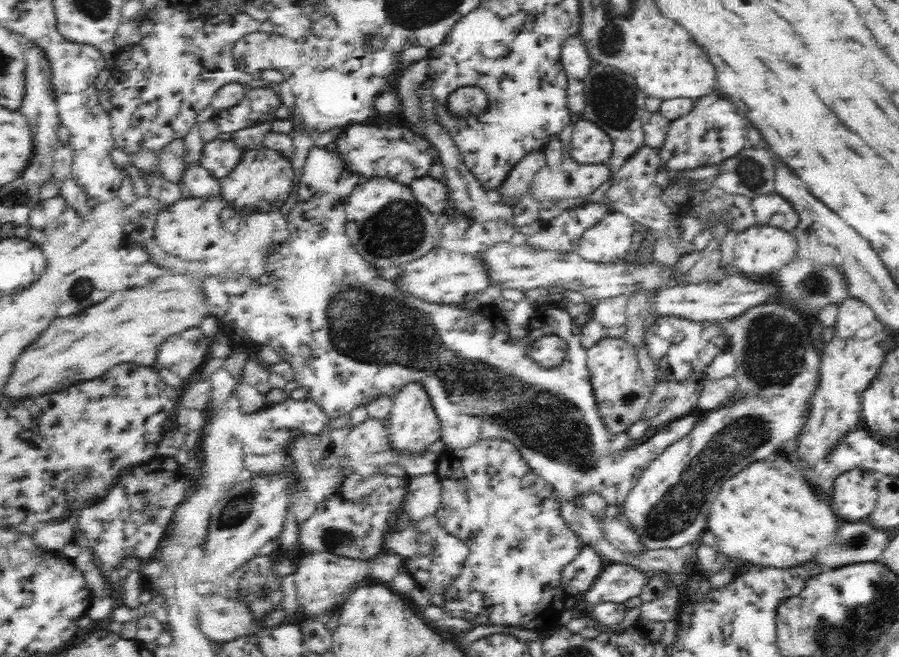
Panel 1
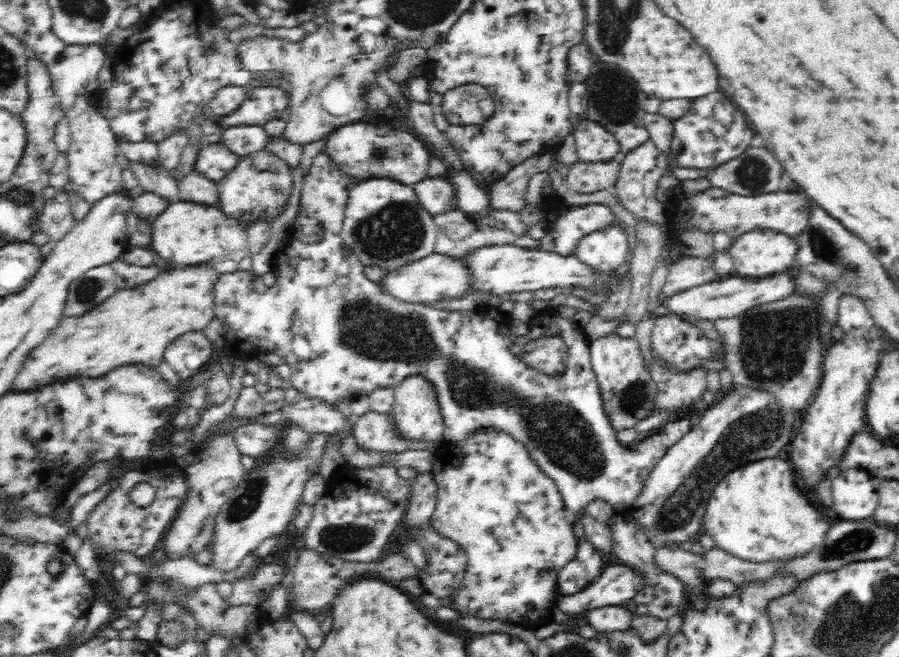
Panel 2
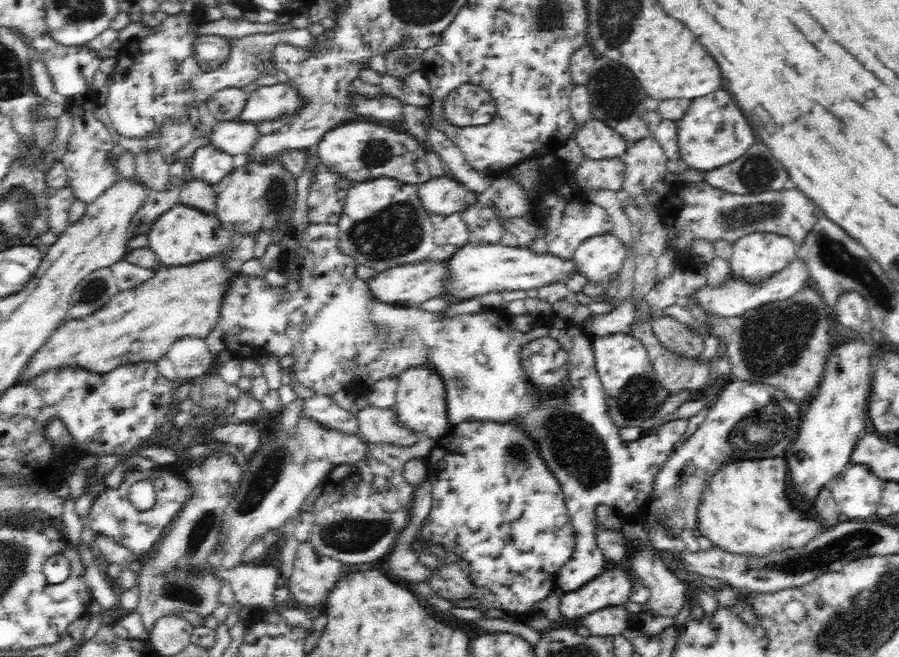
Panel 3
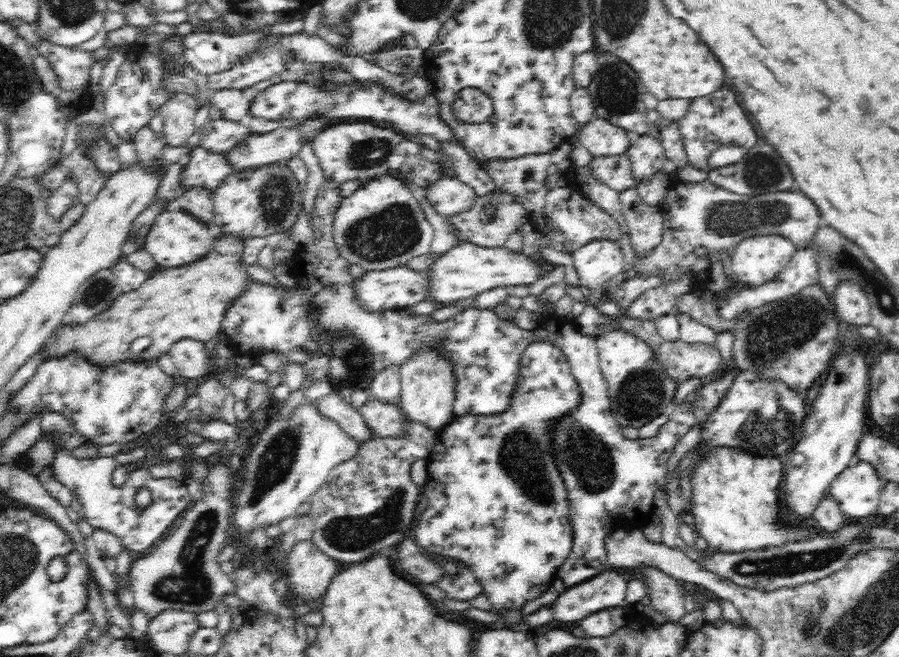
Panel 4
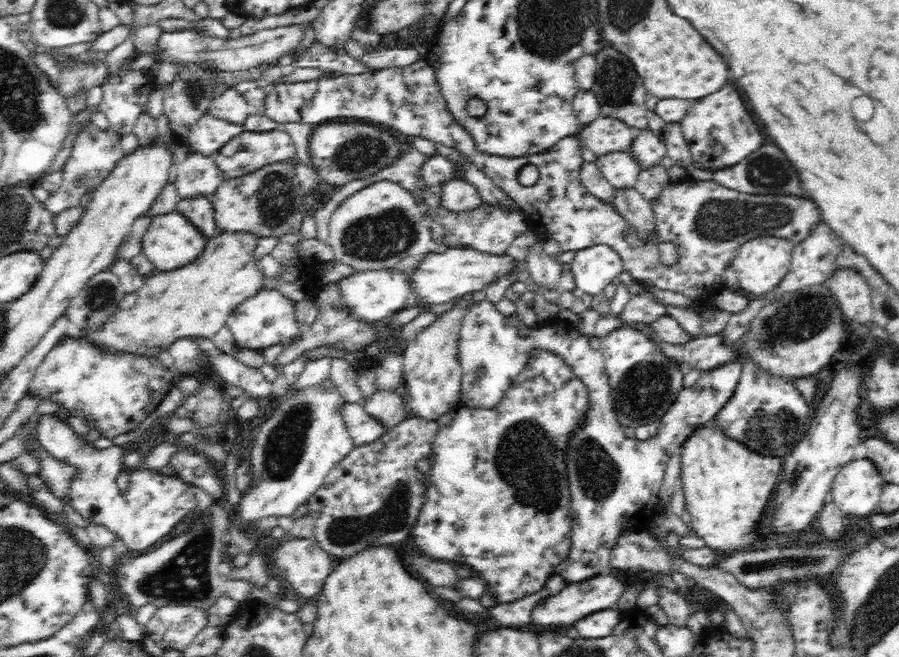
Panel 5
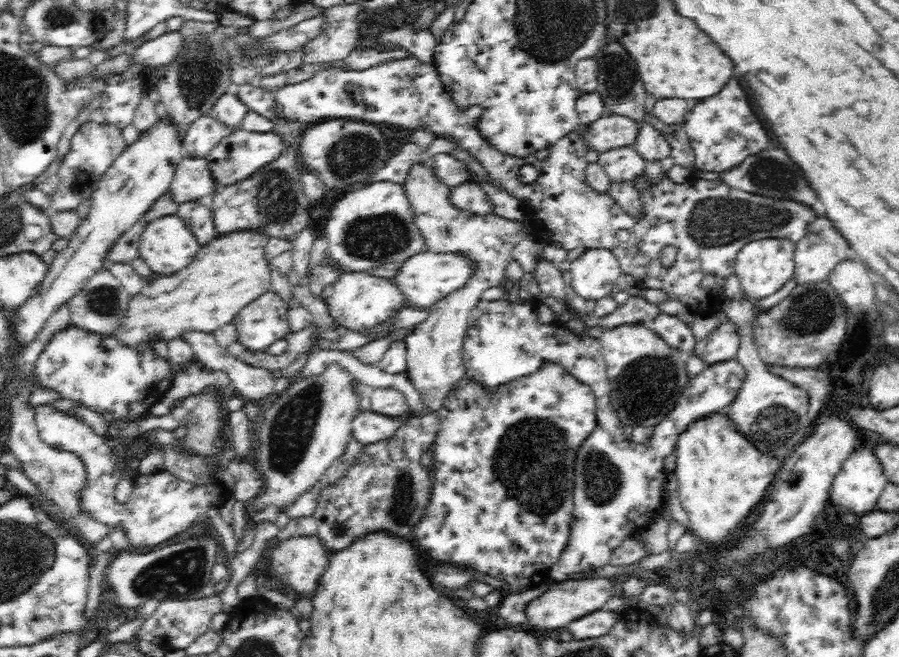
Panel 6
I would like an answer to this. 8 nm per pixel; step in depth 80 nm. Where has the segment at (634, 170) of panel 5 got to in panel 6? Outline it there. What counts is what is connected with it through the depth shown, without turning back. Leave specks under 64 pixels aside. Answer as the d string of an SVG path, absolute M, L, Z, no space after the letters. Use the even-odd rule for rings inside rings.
M629 145L603 152L597 163L604 168L612 183L636 183L647 162Z

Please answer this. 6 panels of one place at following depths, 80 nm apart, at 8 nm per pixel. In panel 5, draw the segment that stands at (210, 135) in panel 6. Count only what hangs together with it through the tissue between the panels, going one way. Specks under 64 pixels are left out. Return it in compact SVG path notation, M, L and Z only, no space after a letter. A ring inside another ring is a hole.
M206 113L196 123L186 142L190 146L189 153L200 151L204 155L212 155L214 152L220 152L227 143L245 132L243 124L232 124Z

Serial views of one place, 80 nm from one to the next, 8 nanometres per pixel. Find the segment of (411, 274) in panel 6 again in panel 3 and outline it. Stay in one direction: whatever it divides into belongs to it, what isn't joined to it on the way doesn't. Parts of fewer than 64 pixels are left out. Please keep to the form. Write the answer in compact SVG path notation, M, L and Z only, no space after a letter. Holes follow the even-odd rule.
M473 240L459 248L446 251L445 256L448 258L448 269L452 271L446 295L456 300L471 299L494 292L512 292L512 290L526 290L534 294L543 286L566 283L570 278L580 274L580 269L573 258L563 259L552 253L530 252L528 246L502 246L499 242L486 246L480 245L480 241Z

